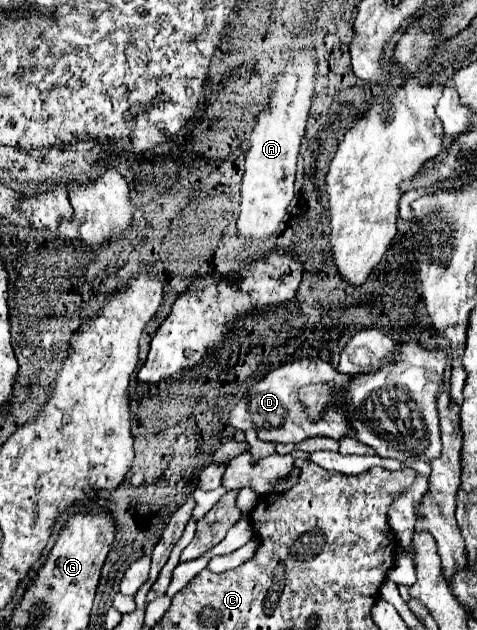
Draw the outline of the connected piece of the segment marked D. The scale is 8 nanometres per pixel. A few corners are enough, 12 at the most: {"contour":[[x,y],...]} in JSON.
{"contour":[[321,358],[267,372],[229,412],[241,432],[269,442],[341,440],[345,412],[305,416],[305,384],[343,388],[349,376]]}

